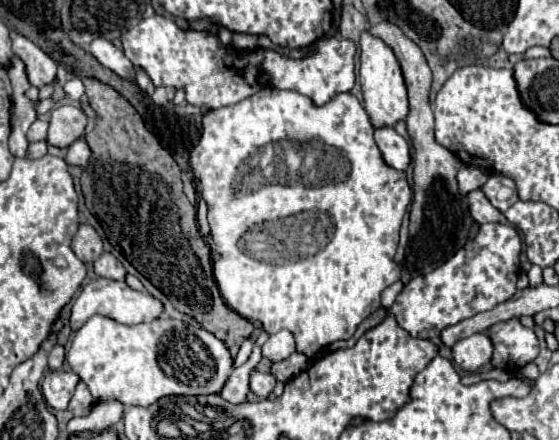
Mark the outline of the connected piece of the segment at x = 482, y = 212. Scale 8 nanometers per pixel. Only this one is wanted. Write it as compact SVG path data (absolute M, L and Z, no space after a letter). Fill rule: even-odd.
M481 189L471 191L471 193L467 195L467 205L469 205L471 217L473 217L479 225L485 225L485 223L491 223L491 221L495 221L495 223L507 223L505 215L489 203L489 199L481 193Z

